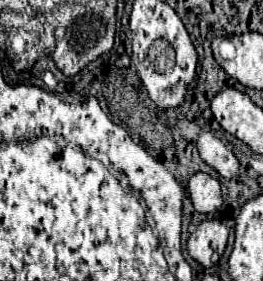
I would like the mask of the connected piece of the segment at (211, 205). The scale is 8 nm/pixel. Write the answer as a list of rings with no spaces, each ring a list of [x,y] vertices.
[[[195,173],[189,179],[189,199],[193,201],[195,211],[199,213],[213,213],[223,203],[221,183],[219,179],[207,175],[207,173]]]

